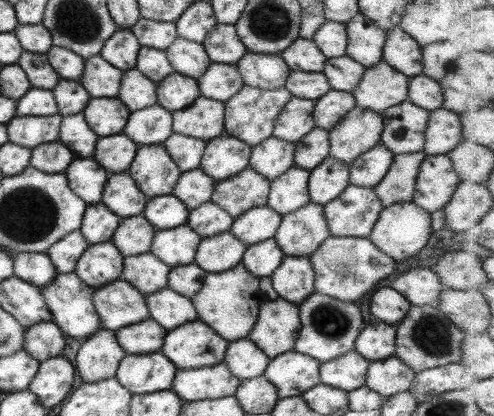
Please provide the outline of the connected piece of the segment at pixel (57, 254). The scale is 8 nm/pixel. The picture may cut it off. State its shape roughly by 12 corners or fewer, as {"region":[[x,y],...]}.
{"region":[[79,230],[53,242],[46,251],[56,274],[75,270],[88,243]]}

